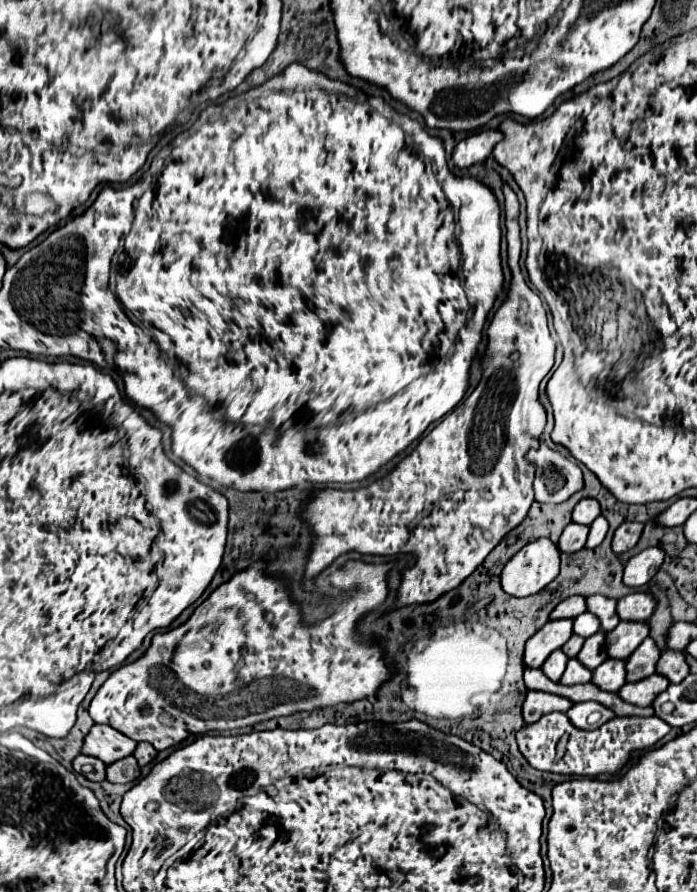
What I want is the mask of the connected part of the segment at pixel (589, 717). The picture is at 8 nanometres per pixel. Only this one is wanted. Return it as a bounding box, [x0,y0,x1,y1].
[567,702,615,730]

